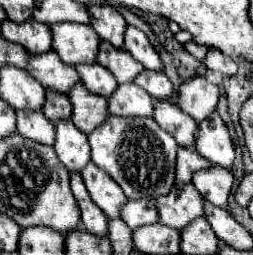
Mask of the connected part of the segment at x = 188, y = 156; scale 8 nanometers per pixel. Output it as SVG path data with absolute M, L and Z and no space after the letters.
M179 148L177 152L177 188L185 188L191 184L191 178L197 170L207 170L209 160L205 160L199 152L189 148Z

